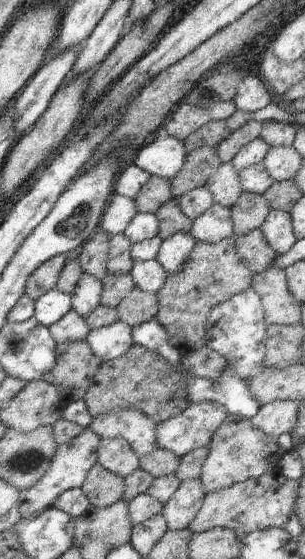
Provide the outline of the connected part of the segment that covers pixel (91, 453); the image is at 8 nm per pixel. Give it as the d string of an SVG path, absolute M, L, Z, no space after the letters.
M87 427L84 428L81 435L77 435L69 443L58 445L56 453L49 463L47 473L43 474L43 477L33 487L19 492L21 518L31 518L35 513L39 514L42 510L51 507L64 491L80 488L85 483L89 471L98 462L99 441L101 438L94 431L91 431L91 428Z

